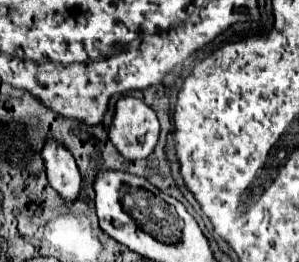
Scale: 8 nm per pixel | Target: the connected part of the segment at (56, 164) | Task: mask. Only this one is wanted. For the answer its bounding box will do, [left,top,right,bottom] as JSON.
[42,141,82,201]

